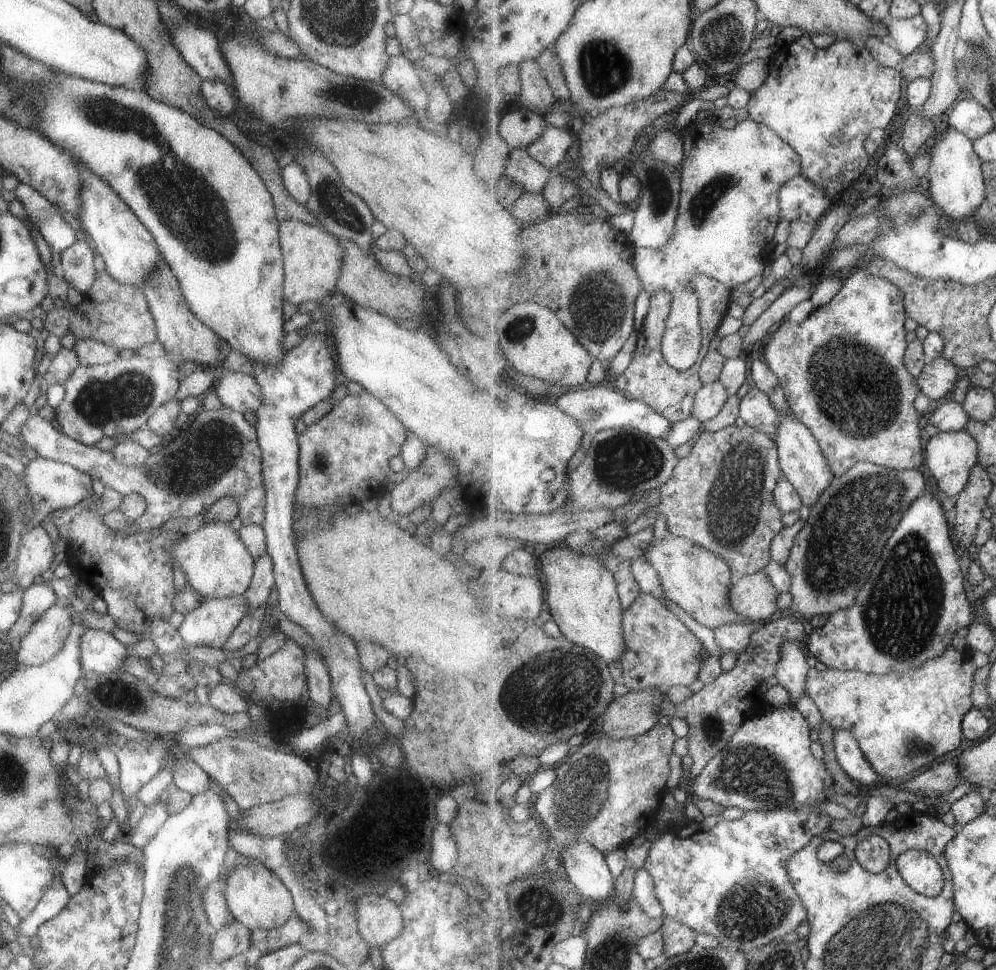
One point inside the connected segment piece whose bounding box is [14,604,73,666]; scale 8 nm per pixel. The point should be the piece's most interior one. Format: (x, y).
(44, 639)

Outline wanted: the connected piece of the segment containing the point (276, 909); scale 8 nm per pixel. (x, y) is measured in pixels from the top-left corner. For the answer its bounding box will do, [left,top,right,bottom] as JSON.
[221,861,295,931]

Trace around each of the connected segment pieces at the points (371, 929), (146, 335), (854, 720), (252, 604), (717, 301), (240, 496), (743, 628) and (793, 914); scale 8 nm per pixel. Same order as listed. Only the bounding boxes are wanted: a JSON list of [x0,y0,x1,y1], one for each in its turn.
[[353,893,400,947],[41,268,156,351],[807,645,979,781],[242,554,274,614],[695,276,731,354],[17,405,264,537],[713,620,757,657],[644,807,833,952]]

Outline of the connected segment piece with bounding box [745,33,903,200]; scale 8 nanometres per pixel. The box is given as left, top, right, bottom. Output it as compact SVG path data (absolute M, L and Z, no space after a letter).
M804 33L790 44L777 47L769 59L769 78L767 82L751 93L745 107L751 120L770 126L783 140L786 140L802 160L802 174L823 188L830 196L839 198L869 166L869 154L865 152L865 140L875 128L889 126L899 110L902 74L879 64L872 52L865 46L851 41L835 41L832 45L817 48L809 34Z

